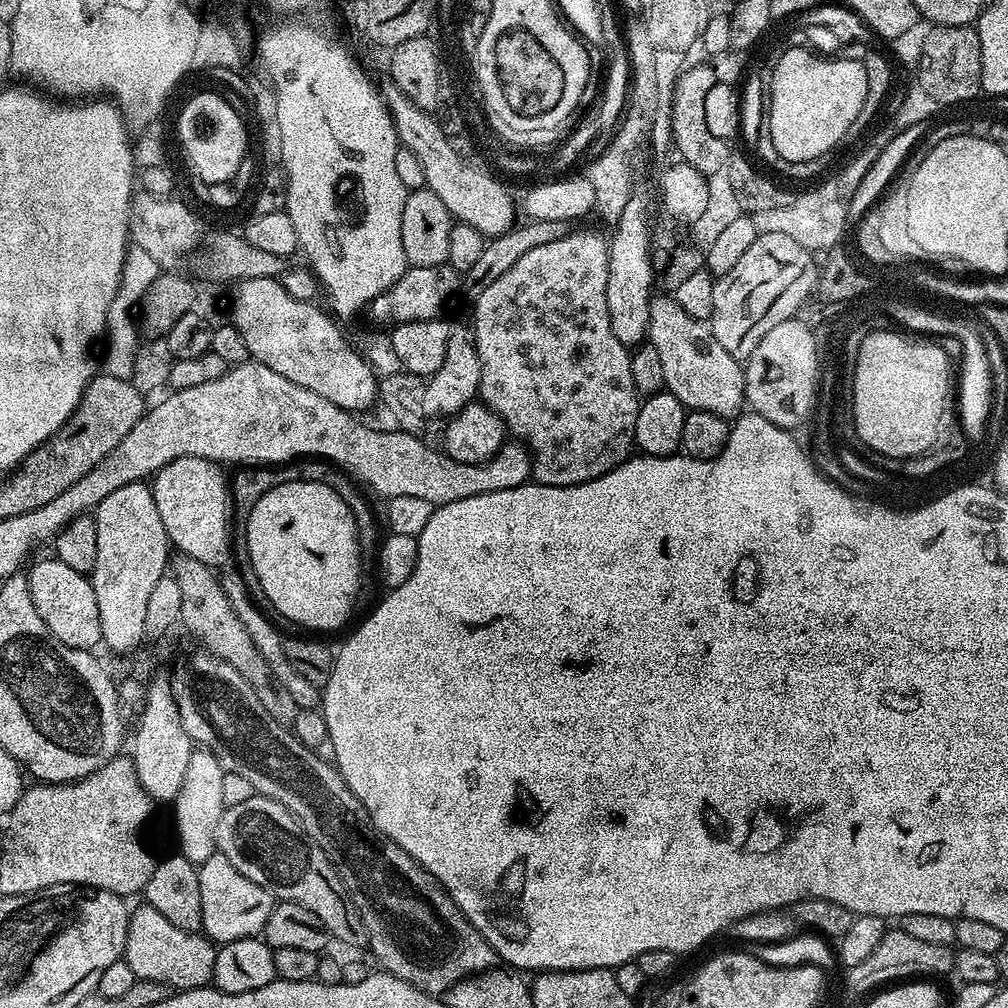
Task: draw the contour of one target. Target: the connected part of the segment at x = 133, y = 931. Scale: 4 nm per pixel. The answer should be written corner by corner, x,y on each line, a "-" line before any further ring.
146,902
141,903
141,908
133,907
128,917
128,938
124,947
122,959
128,963
130,970
134,970
137,980
162,982
169,984
174,990
187,990
190,988
203,988
212,984
214,974
214,958
217,945
200,932
187,932
178,930
174,922
170,922
164,915
158,914

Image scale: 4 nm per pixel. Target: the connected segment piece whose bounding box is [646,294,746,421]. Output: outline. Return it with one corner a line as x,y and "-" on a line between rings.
653,295
649,304
646,340
654,346
662,362
664,388
681,400
685,409
718,414
723,420
731,421
741,415
746,404
741,361
722,350
718,338
714,338
711,327
705,321
690,318
690,314
678,306
676,299
663,295

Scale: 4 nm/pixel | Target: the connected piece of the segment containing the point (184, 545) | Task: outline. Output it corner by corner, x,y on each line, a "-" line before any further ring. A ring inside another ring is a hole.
187,456
167,464
150,484
171,547
209,566
217,566
230,556
230,484
226,476
224,480
223,470
215,460

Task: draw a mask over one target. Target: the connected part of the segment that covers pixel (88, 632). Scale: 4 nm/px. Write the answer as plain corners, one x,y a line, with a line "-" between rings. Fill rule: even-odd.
54,556
31,565
28,585
35,609
51,633
71,649
93,651
102,642
101,623
98,615
97,598
91,581
83,574
67,566

